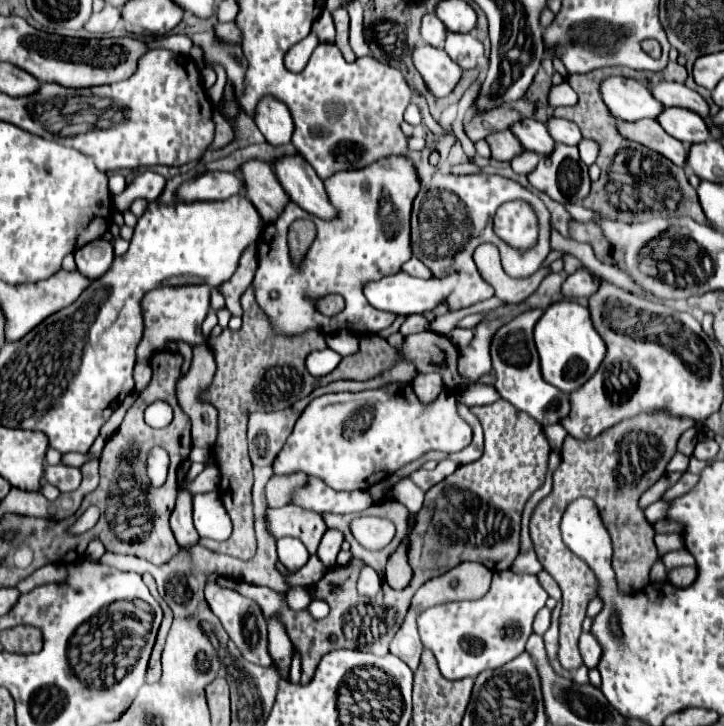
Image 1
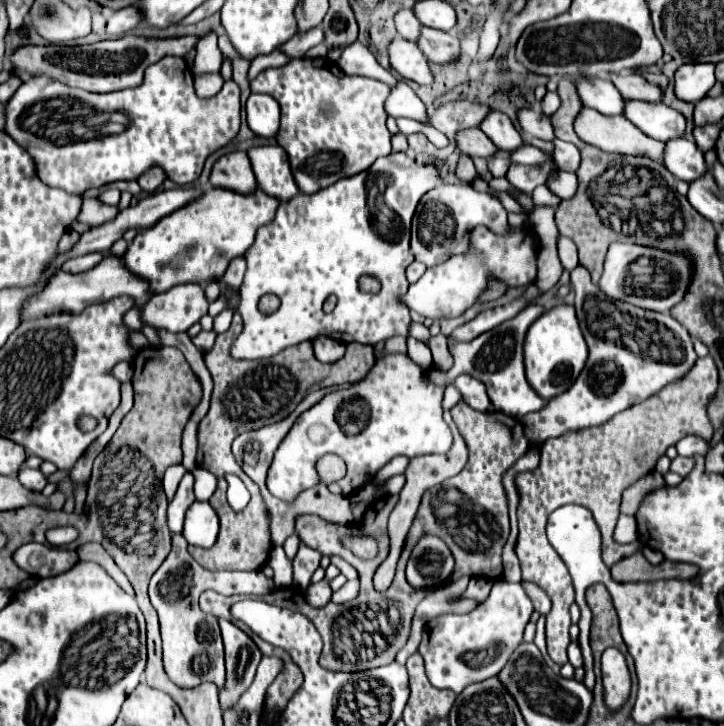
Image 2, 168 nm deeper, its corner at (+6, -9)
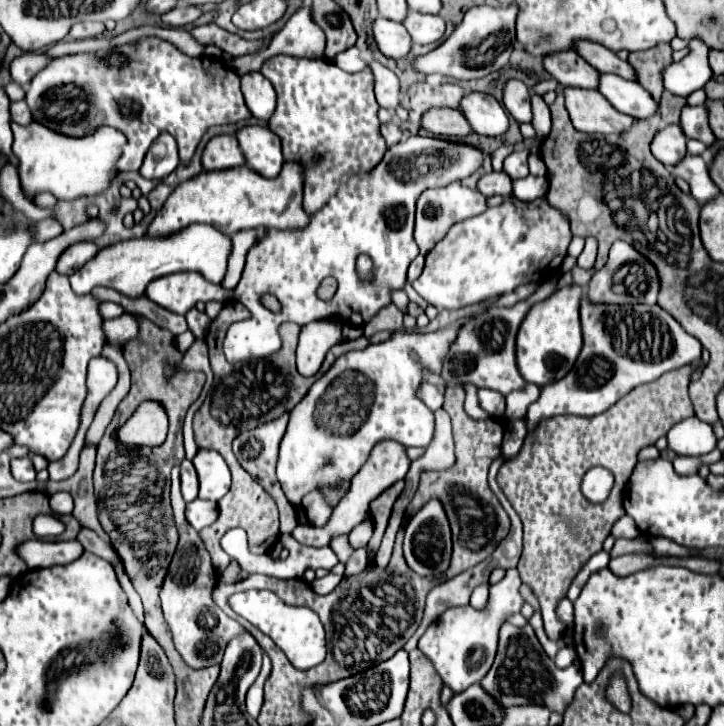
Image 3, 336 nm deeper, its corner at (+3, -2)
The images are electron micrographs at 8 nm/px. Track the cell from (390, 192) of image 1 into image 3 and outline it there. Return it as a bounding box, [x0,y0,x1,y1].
[223,136,483,362]

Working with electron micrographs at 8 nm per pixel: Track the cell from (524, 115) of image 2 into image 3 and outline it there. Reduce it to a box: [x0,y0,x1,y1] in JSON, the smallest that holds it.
[503,80,533,122]

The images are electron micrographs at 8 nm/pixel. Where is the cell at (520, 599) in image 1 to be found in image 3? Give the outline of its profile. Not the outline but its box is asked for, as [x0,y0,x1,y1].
[419,568,523,694]

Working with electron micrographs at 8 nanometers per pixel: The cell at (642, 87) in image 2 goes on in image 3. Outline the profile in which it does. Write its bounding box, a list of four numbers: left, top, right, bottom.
[577,40,635,80]

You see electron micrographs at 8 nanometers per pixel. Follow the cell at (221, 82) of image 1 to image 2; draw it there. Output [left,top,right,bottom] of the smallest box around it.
[194,33,222,73]

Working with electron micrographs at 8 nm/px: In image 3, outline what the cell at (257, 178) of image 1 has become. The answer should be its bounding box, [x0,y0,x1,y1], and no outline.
[203,136,245,170]

